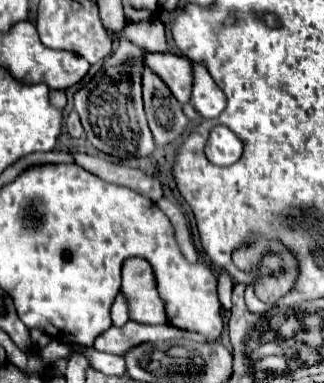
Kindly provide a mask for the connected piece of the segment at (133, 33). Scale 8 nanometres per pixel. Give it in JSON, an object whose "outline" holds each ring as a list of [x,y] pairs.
{"outline":[[[152,17],[152,21],[132,23],[122,31],[108,31],[110,41],[120,41],[120,37],[128,37],[128,41],[140,45],[144,51],[166,51],[166,35],[164,35],[164,23],[158,17]]]}

